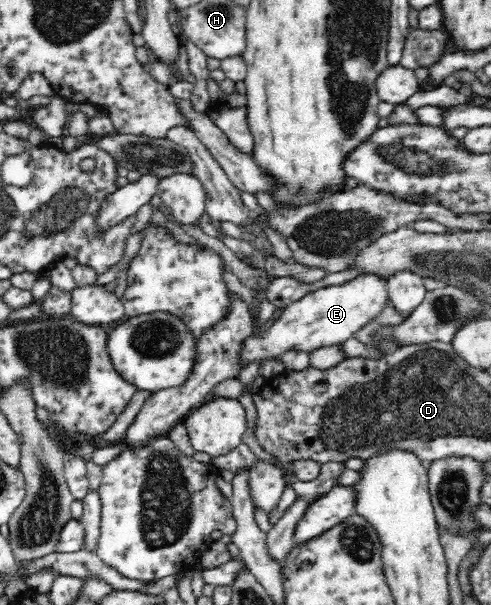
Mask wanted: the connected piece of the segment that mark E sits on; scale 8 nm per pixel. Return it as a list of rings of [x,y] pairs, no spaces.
[[[363,274],[346,284],[330,285],[305,294],[301,299],[284,307],[277,319],[272,319],[257,333],[252,331],[246,336],[234,358],[234,375],[238,378],[241,370],[249,363],[259,367],[267,361],[280,361],[287,351],[302,351],[310,356],[325,347],[343,345],[354,337],[371,315],[379,311],[387,297],[385,279],[375,274]]]

